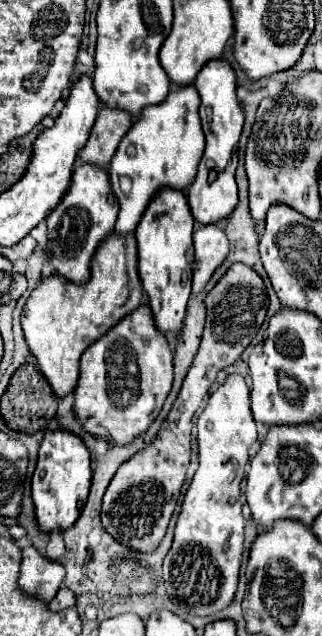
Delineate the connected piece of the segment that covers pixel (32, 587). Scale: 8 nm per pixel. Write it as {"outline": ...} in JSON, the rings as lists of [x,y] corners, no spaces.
{"outline":[[[33,546],[23,550],[21,572],[19,572],[19,588],[23,594],[37,598],[41,602],[53,600],[61,582],[65,578],[65,568],[59,562],[51,562],[43,558]]]}

